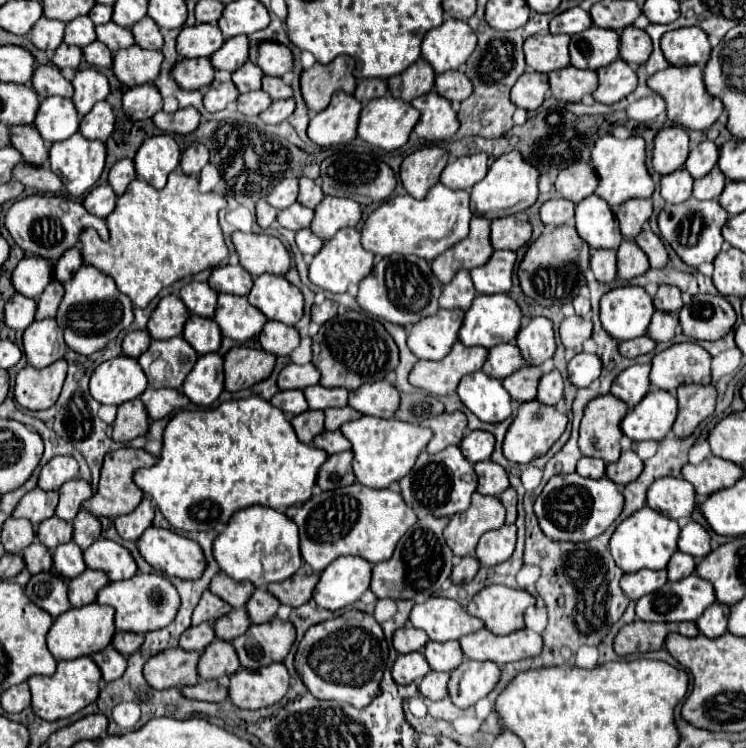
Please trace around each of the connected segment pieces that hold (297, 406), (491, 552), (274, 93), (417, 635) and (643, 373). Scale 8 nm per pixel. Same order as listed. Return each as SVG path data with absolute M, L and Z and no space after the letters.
M284 390L284 392L278 392L270 402L276 408L280 408L288 418L294 418L296 414L308 410L308 404L306 404L306 398L304 398L302 390Z
M502 526L486 532L476 548L476 556L484 566L496 566L508 560L516 546L516 526Z
M264 76L262 78L262 90L272 96L272 100L282 100L282 98L292 98L292 88L282 82L282 78L272 78Z
M406 626L406 628L400 628L394 632L394 648L400 654L422 650L428 640L430 638L424 634L424 630L418 630L414 626Z
M634 364L624 370L612 384L612 394L634 408L650 392L650 364Z

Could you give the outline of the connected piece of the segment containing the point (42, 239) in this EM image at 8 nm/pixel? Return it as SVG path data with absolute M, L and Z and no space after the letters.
M44 194L26 196L14 202L6 214L6 228L26 254L42 256L52 262L56 262L66 250L76 246L80 232L86 228L94 228L100 234L100 238L106 242L110 238L106 222L102 218L88 214L80 202L74 202L64 196L44 196Z

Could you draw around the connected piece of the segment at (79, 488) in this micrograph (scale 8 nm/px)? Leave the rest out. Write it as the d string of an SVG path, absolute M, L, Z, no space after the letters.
M74 478L74 480L66 482L60 488L60 502L56 506L56 516L66 522L74 520L74 516L82 508L82 502L86 502L90 496L92 496L92 488L86 480Z

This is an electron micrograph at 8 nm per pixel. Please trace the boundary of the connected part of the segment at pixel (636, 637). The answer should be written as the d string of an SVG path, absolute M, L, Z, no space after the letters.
M634 620L632 624L626 624L616 640L614 640L614 650L618 656L626 654L646 654L646 652L656 652L664 646L664 638L670 632L680 632L684 636L696 636L700 634L698 626L694 622L672 622L672 624L650 624L644 620Z

